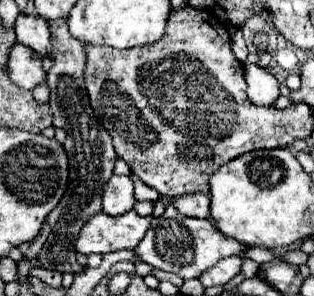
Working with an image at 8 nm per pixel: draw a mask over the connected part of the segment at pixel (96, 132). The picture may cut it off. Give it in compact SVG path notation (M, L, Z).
M67 19L51 21L51 59L53 67L47 73L47 85L51 89L51 113L53 113L53 125L61 127L67 131L67 141L65 141L65 151L69 157L69 185L67 193L63 195L63 201L49 213L47 223L51 225L51 235L47 237L43 249L37 255L37 261L43 269L49 271L59 271L59 273L79 273L83 267L75 259L75 237L79 235L81 227L85 221L101 211L101 193L103 185L111 179L113 175L113 165L115 165L115 149L111 143L109 133L105 127L99 123L95 117L89 97L85 91L85 81L83 81L83 69L85 69L85 49L83 43L71 37L67 29Z

